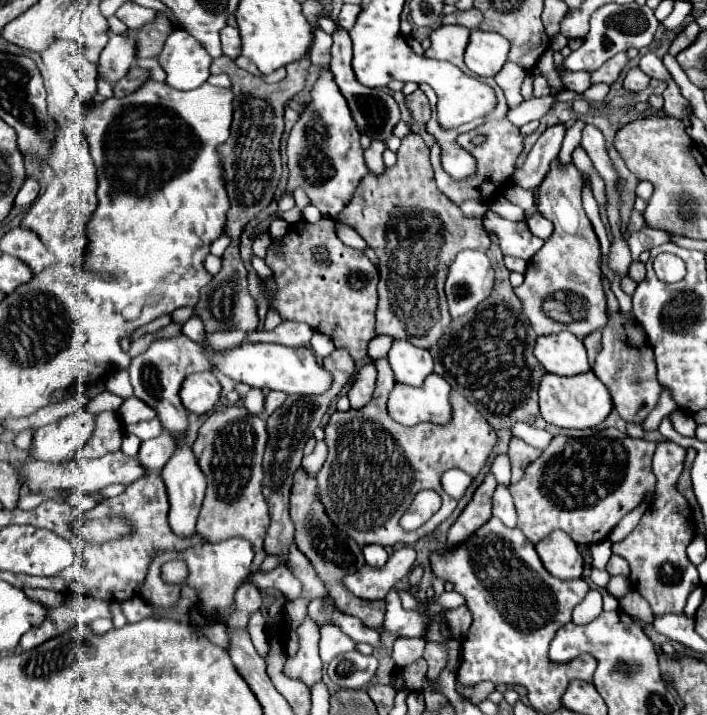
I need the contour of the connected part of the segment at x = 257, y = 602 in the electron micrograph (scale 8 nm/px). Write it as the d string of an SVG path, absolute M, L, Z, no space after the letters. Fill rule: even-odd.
M250 583L240 585L236 595L234 595L234 603L236 603L236 611L230 615L228 625L246 627L248 617L262 607L262 593Z

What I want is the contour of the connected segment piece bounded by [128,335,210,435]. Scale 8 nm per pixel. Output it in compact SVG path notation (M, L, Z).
M176 335L172 339L154 339L144 353L140 353L138 357L130 361L130 367L128 367L134 395L158 413L162 427L168 429L172 435L180 435L188 425L188 419L186 419L188 411L184 409L178 397L182 381L194 371L208 371L208 369L210 365L204 359L202 349L194 341L190 341L186 335Z

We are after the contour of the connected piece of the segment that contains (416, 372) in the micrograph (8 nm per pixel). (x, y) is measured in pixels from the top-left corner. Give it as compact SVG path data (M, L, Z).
M396 339L392 343L392 349L388 351L388 361L396 375L396 381L414 387L424 383L426 375L432 371L434 365L428 349L420 349L402 339Z

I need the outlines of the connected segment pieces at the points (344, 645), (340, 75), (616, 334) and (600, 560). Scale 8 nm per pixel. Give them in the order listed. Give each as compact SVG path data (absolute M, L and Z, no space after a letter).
M326 619L322 629L320 629L320 659L322 663L332 661L336 655L354 649L354 641L350 637L346 637L344 633L340 633L338 625L332 619Z
M338 27L338 31L332 35L332 39L330 71L334 75L336 85L340 87L342 95L346 97L346 101L350 105L350 111L352 111L352 117L354 117L358 129L360 131L366 131L370 135L370 139L382 139L388 145L390 151L398 151L400 139L398 137L392 137L392 129L394 129L394 125L400 119L400 109L398 109L396 101L386 91L376 91L376 89L368 89L364 85L358 85L358 81L354 77L354 71L352 71L352 65L350 65L350 61L352 61L352 41L348 37L348 31L344 31L342 27Z
M616 313L610 317L606 329L602 331L602 351L596 357L596 365L592 371L602 379L602 383L610 389L616 411L622 419L642 423L646 415L654 409L658 395L662 391L656 379L654 351L642 331L636 329L634 317L626 317Z
M606 539L606 541L602 541L602 543L594 543L594 545L592 545L592 565L594 565L596 569L600 569L600 571L606 567L606 561L608 561L608 559L610 559L610 555L612 555L610 545L612 545L612 541L610 541L610 539Z

